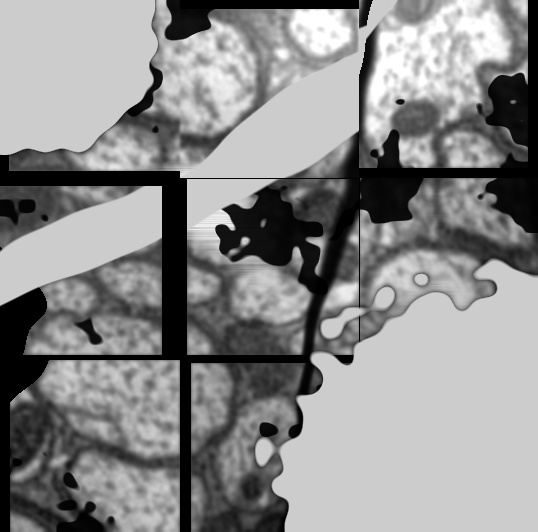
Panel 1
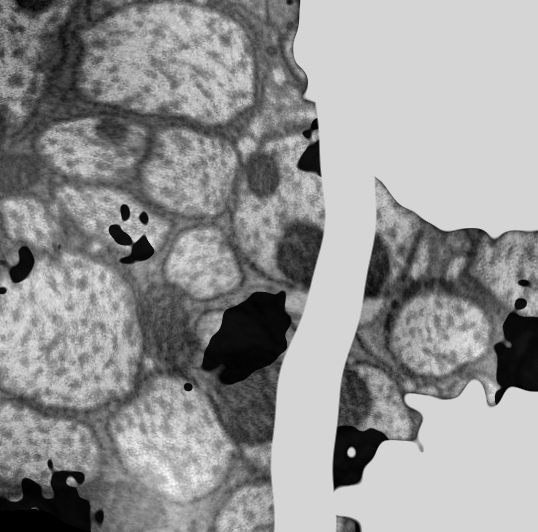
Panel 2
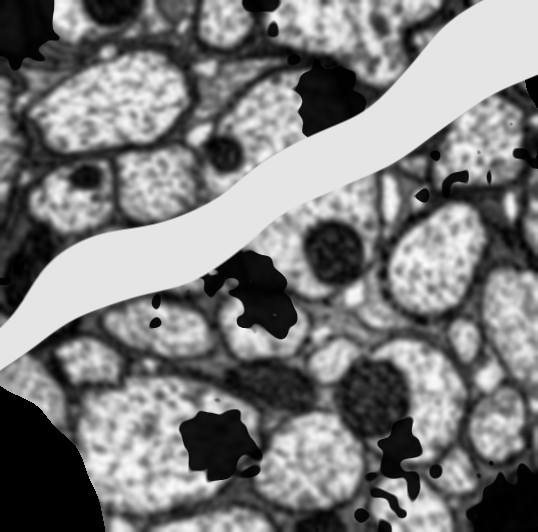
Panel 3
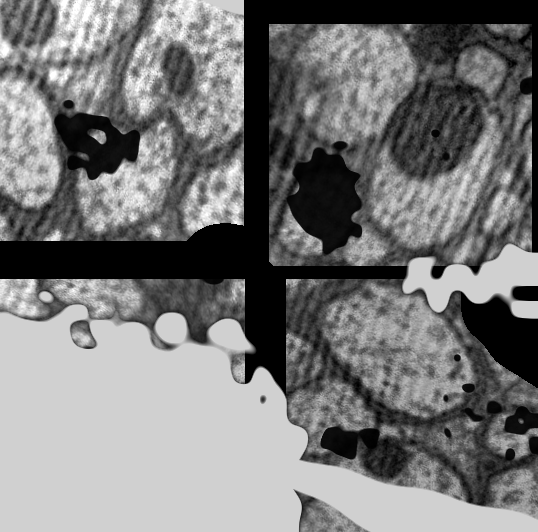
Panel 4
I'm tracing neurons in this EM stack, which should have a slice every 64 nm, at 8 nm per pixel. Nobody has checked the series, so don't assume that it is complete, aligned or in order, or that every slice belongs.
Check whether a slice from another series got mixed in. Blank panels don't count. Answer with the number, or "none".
none

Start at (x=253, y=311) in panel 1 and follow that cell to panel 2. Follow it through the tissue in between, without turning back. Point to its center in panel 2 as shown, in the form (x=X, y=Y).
(x=198, y=261)

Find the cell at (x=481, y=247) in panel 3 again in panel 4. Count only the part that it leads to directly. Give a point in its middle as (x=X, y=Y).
(x=9, y=130)

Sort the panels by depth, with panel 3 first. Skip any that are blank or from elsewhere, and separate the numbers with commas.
3, 2, 4, 1

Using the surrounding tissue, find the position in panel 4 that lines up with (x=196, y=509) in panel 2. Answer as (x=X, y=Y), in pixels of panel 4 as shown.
(x=307, y=145)

